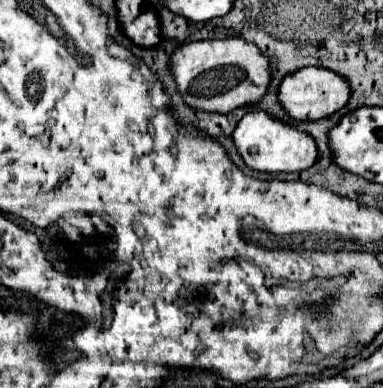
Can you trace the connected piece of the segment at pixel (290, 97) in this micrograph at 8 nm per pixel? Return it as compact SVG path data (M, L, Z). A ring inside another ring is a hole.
M302 67L296 73L286 75L276 91L278 103L282 105L282 109L290 115L290 119L294 121L314 121L314 119L322 119L332 115L334 111L338 111L340 107L346 105L348 97L350 97L350 87L344 81L344 77L322 69L322 67Z

